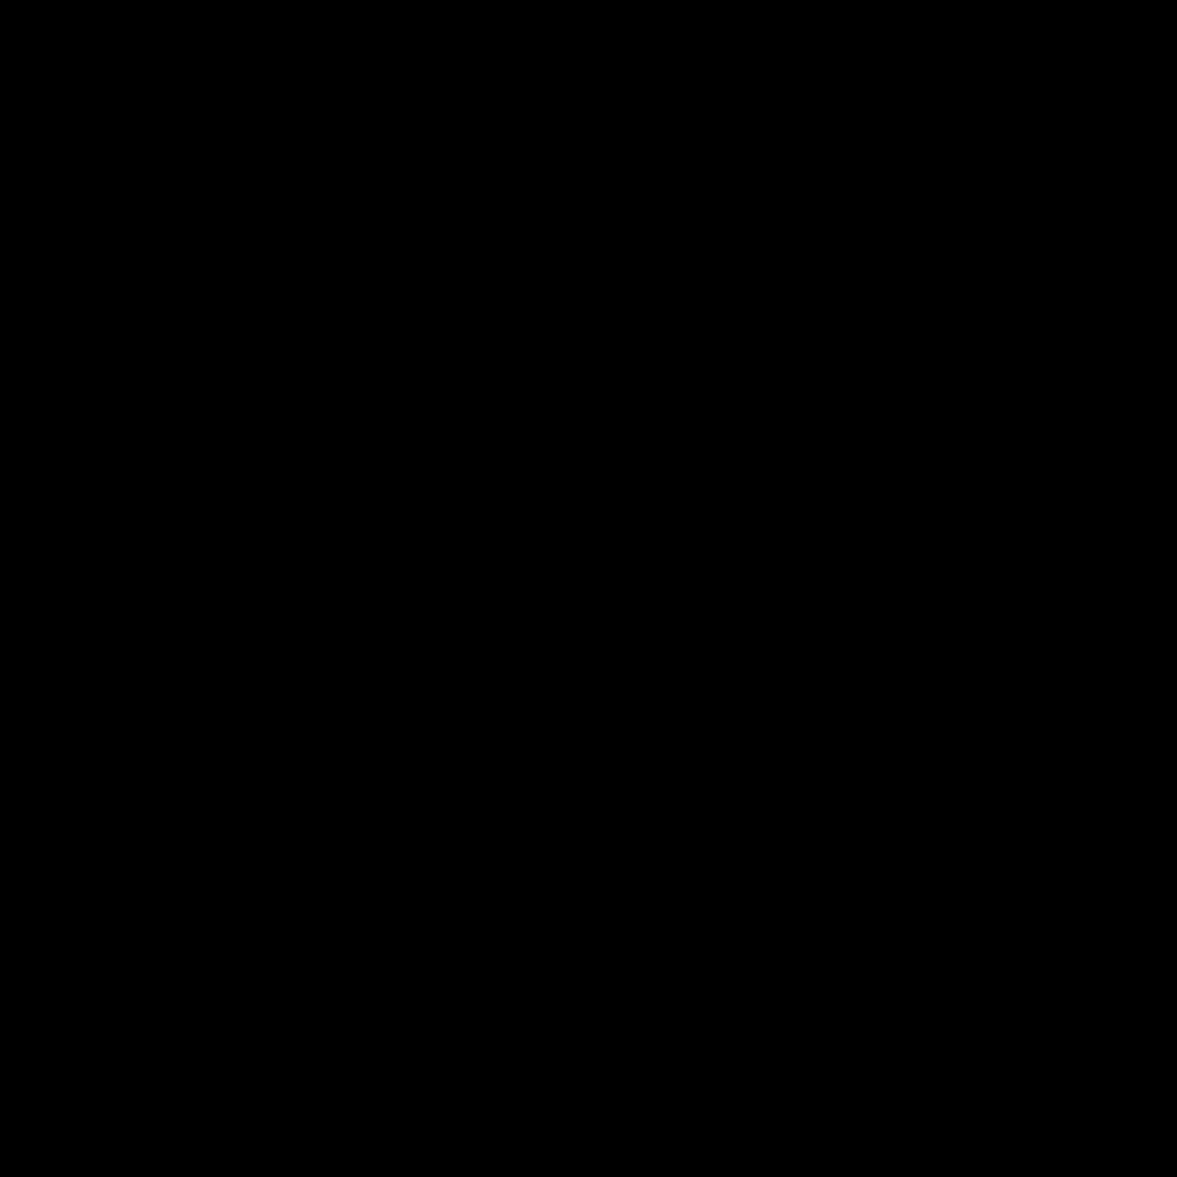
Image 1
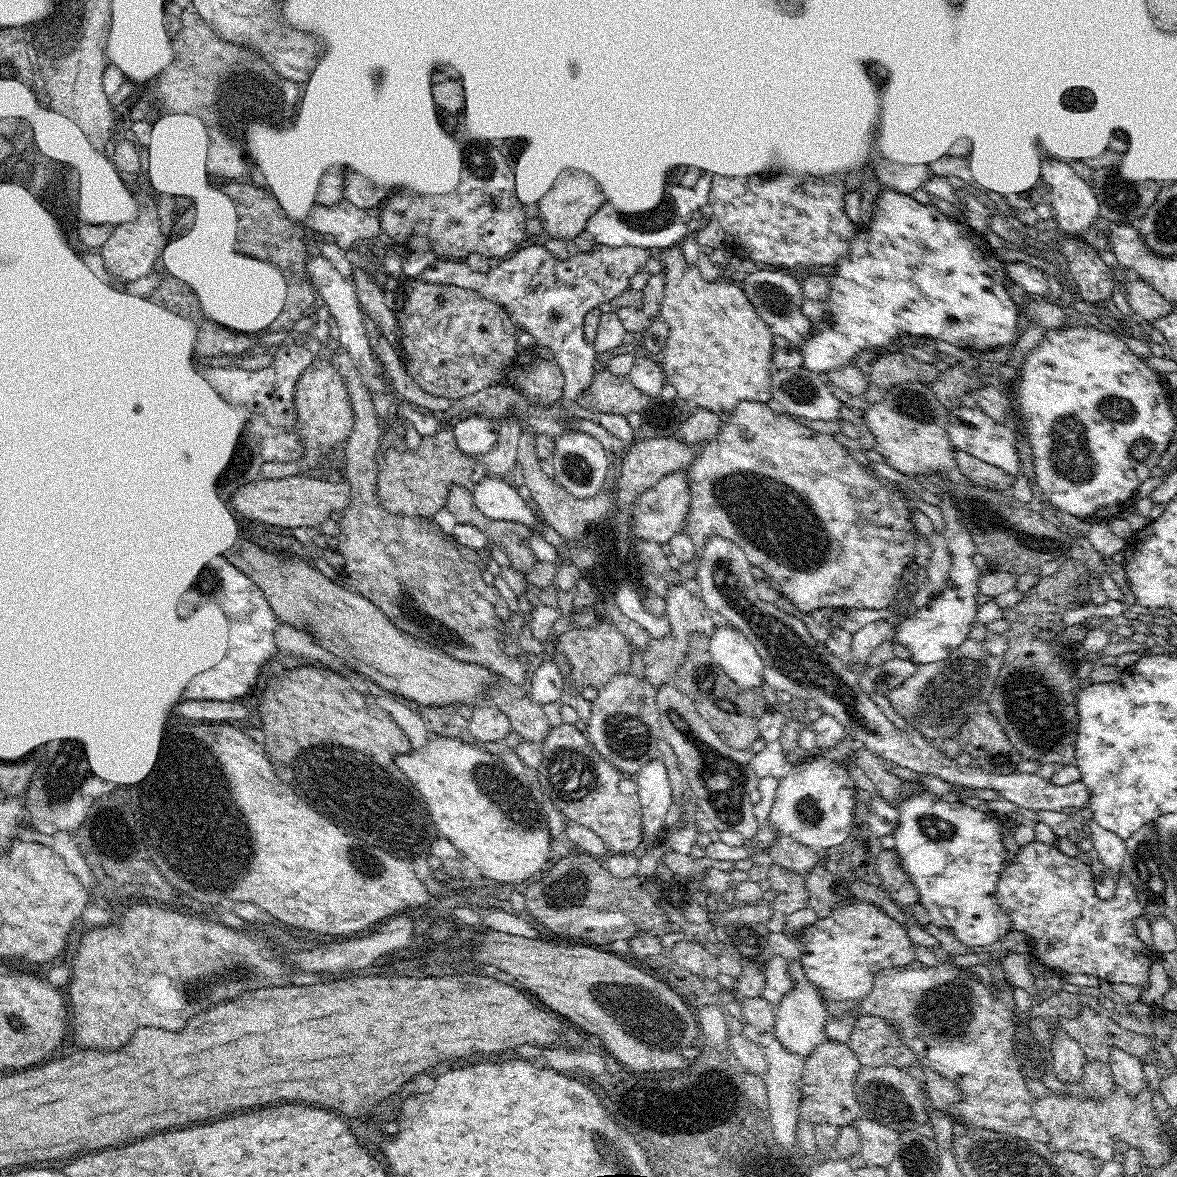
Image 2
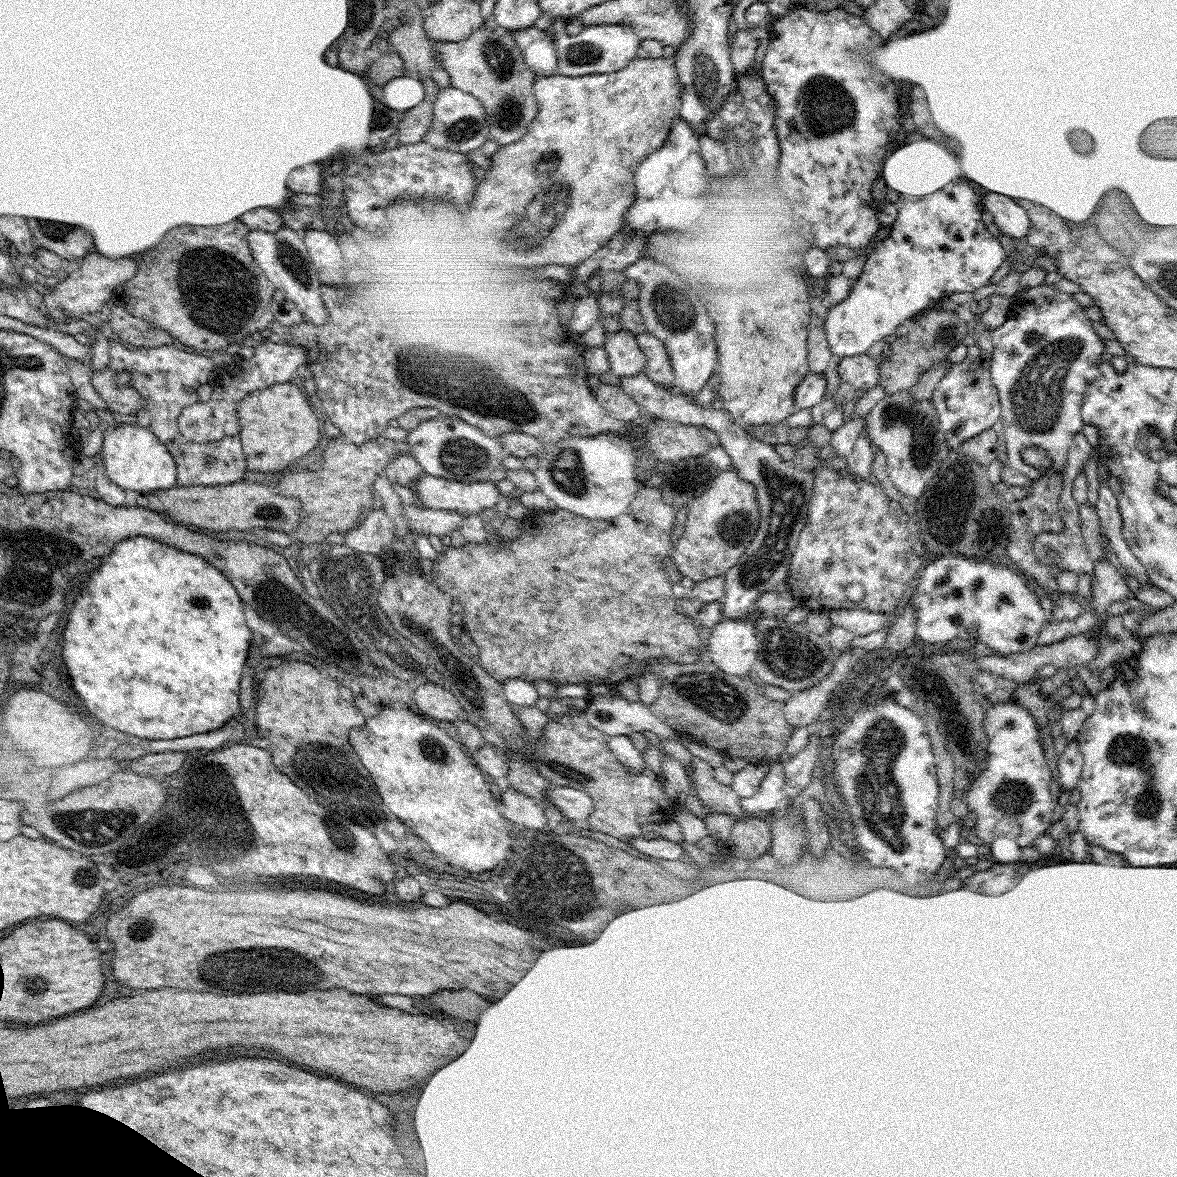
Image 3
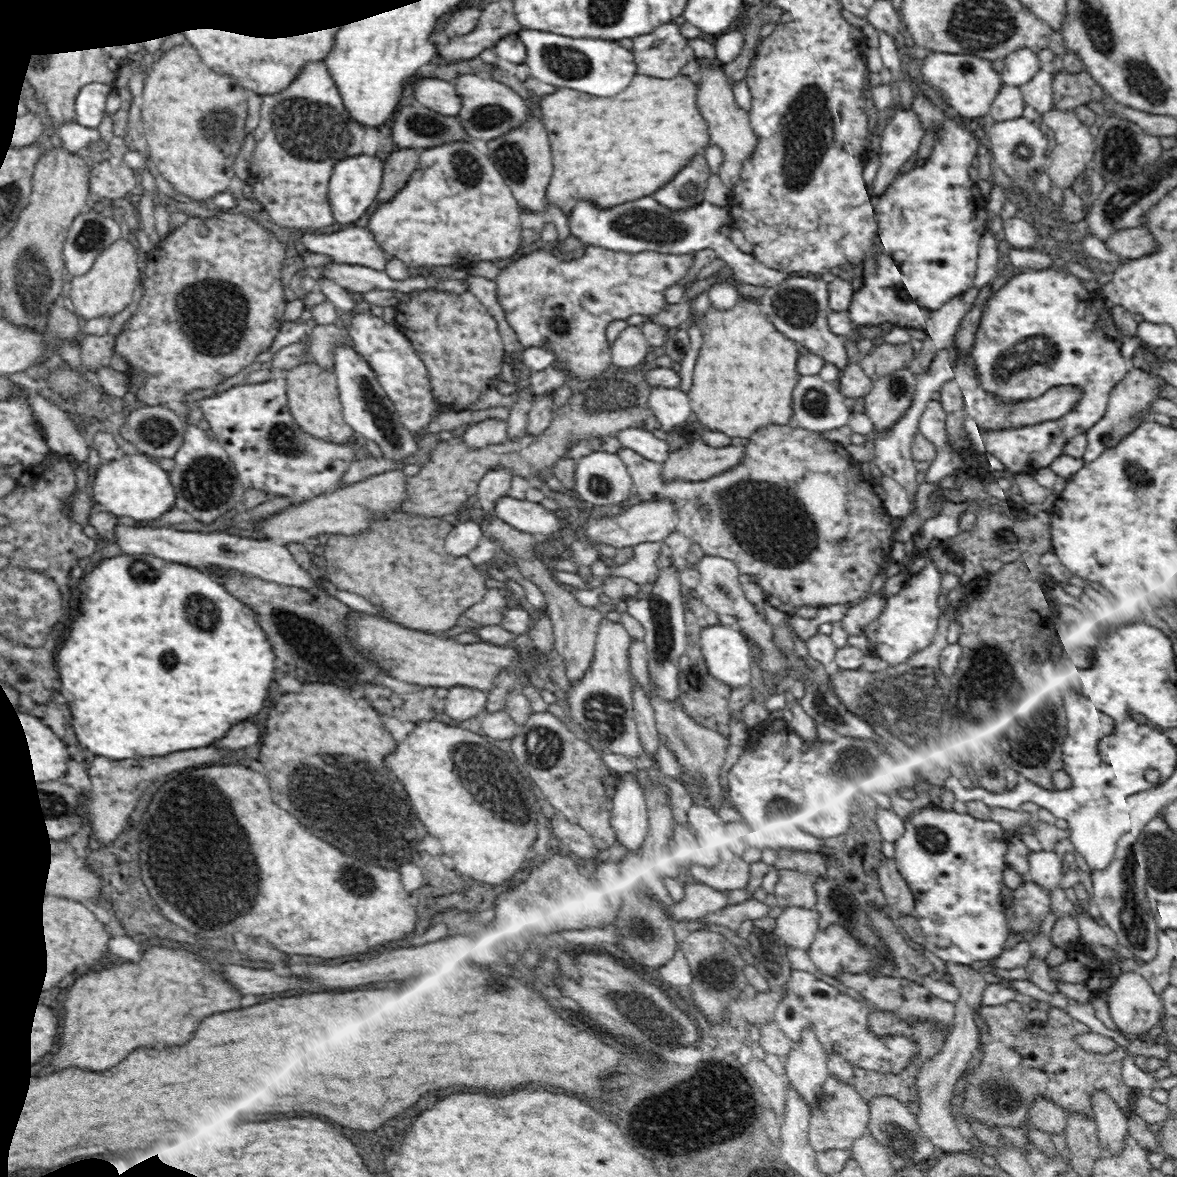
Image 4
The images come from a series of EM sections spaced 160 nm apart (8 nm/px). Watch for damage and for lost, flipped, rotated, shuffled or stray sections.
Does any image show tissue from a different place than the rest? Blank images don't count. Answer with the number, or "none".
none

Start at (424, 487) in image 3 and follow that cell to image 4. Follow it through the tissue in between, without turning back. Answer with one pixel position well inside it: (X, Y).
(526, 516)

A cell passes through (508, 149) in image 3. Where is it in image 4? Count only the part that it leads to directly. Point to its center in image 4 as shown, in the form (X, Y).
(619, 150)

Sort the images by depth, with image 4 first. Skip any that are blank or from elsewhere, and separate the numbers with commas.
4, 2, 3

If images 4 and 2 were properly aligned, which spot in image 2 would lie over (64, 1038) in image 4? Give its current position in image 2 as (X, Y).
(56, 1027)

